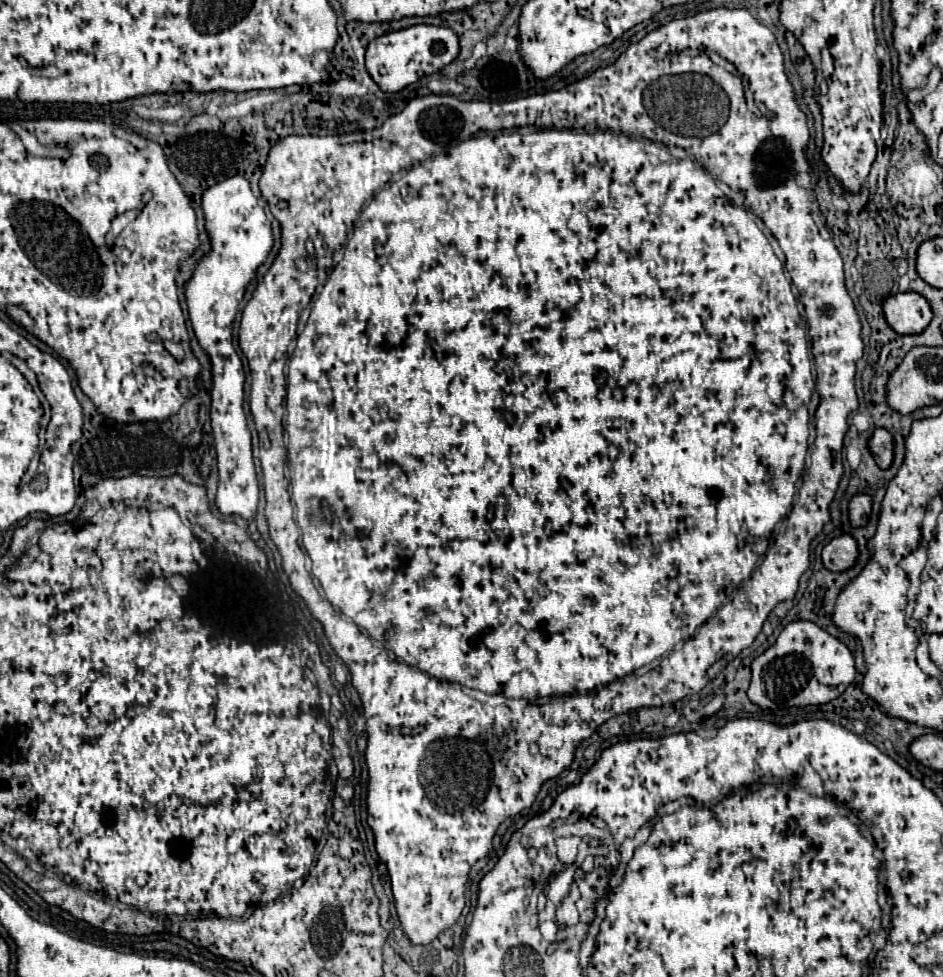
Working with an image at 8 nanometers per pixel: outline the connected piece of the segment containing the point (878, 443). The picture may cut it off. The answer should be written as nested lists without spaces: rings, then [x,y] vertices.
[[[876,428],[868,446],[870,446],[870,450],[872,450],[872,454],[882,470],[892,466],[892,462],[894,462],[894,438],[888,430]]]

